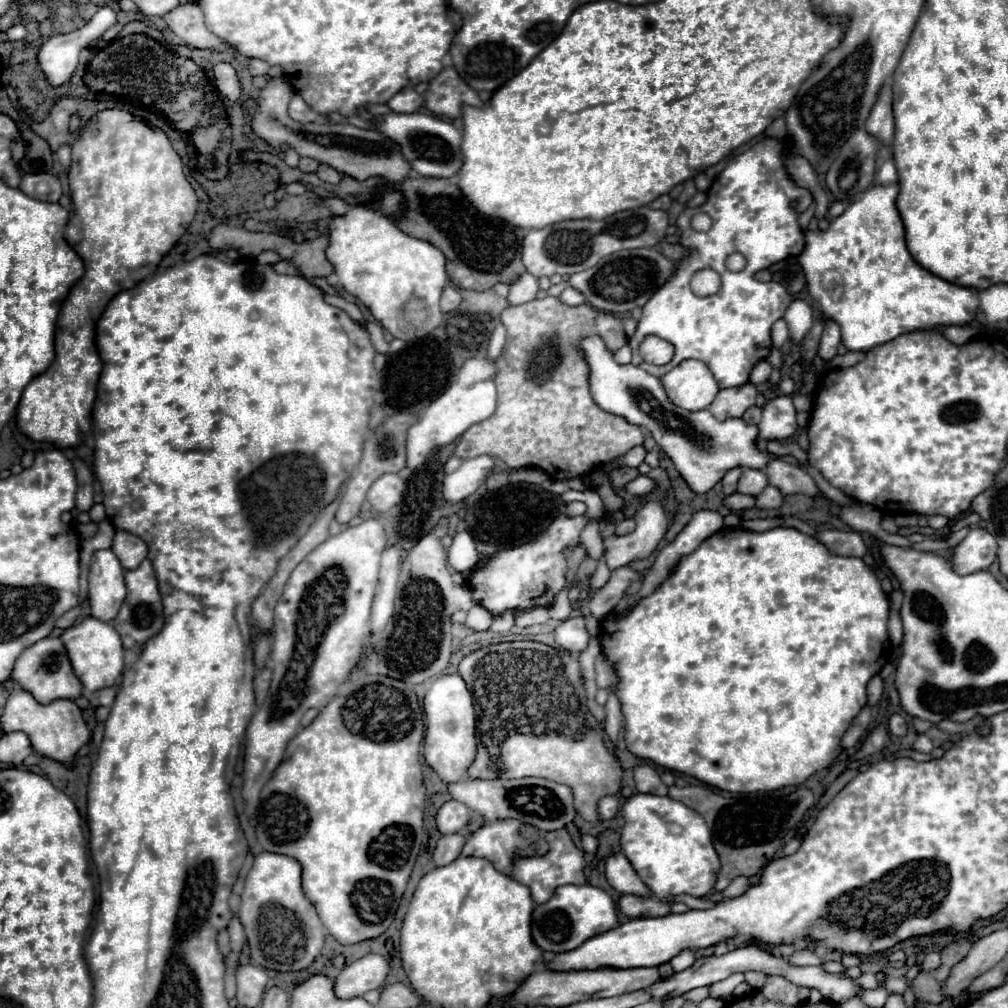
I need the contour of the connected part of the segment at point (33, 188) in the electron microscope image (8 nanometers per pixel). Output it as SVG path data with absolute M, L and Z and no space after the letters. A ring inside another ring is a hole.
M25 174L19 186L27 196L45 200L45 202L59 202L61 198L61 184L53 174Z

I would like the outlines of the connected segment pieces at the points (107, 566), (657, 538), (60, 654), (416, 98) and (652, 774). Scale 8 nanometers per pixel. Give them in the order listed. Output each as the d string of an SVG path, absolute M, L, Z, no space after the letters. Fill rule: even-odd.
M109 548L93 554L89 564L89 600L95 618L111 622L117 616L127 594L123 576L123 566Z
M657 502L643 504L635 512L633 520L637 528L631 534L605 540L605 548L607 548L605 560L611 570L625 566L627 562L635 558L649 556L655 550L655 546L661 542L661 538L665 536L667 526L669 526L667 512Z
M43 638L39 642L35 642L31 648L25 648L19 654L19 660L15 662L11 678L19 688L31 692L35 696L35 700L39 700L39 704L49 704L59 698L75 700L81 696L81 690L83 690L79 678L73 674L65 646L59 638Z
M403 88L391 100L387 100L387 106L393 112L403 112L403 114L417 112L421 104L423 104L423 96L417 94L413 88Z
M641 764L635 768L635 784L637 784L637 792L649 792L657 796L667 794L667 786L661 782L659 772L653 770L649 764Z

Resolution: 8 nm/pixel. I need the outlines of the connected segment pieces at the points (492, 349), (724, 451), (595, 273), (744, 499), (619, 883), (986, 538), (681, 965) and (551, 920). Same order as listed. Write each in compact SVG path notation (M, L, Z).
M497 324L497 328L493 330L493 334L491 334L491 340L489 340L489 348L487 348L487 358L491 358L491 360L495 360L499 354L501 354L501 350L503 350L503 346L505 346L505 338L507 338L507 334L505 334L505 328L503 328L503 324Z
M587 336L579 340L579 352L589 366L589 388L595 404L605 412L627 418L631 424L643 424L663 452L673 460L679 474L689 488L697 494L711 490L723 476L735 466L749 466L763 470L771 460L771 454L759 452L755 446L757 426L747 426L741 418L729 418L719 422L709 410L687 412L669 402L657 376L633 366L617 364L599 336Z
M635 248L605 256L593 268L571 274L569 284L579 290L585 296L587 304L591 304L595 310L623 314L631 312L633 308L641 308L671 278L673 272L675 264L655 248Z
M735 492L735 494L727 496L727 498L723 500L723 504L725 504L731 512L735 512L735 510L745 510L745 508L755 508L755 498Z
M621 852L619 854L609 854L605 858L605 878L621 894L651 896L649 888L639 880L637 872L633 870L629 860Z
M973 528L953 552L953 568L971 574L989 568L997 558L997 540L985 528Z
M683 950L679 956L675 956L673 958L673 970L675 972L681 972L681 970L685 970L685 968L689 968L691 964L693 964L693 960L695 960L695 956L693 956L693 950Z
M567 884L567 886L559 886L551 900L535 906L531 916L531 926L533 926L533 942L543 952L565 952L581 946L587 938L595 934L615 928L617 914L611 896L601 888L589 884L585 886Z

